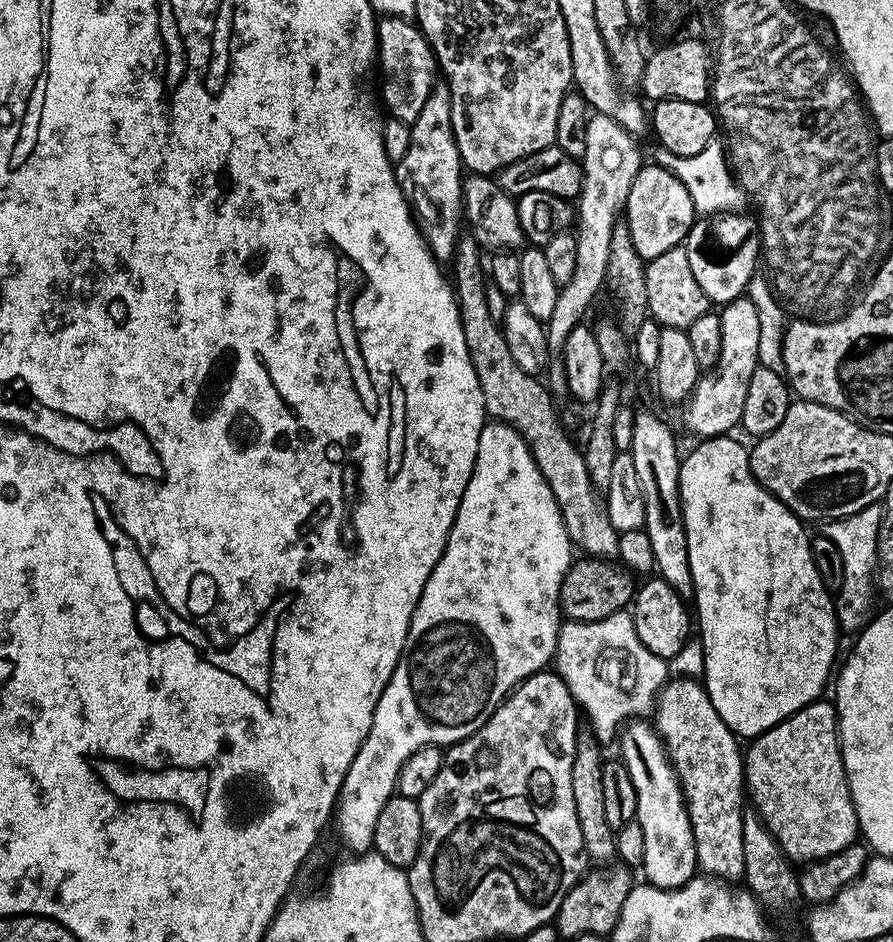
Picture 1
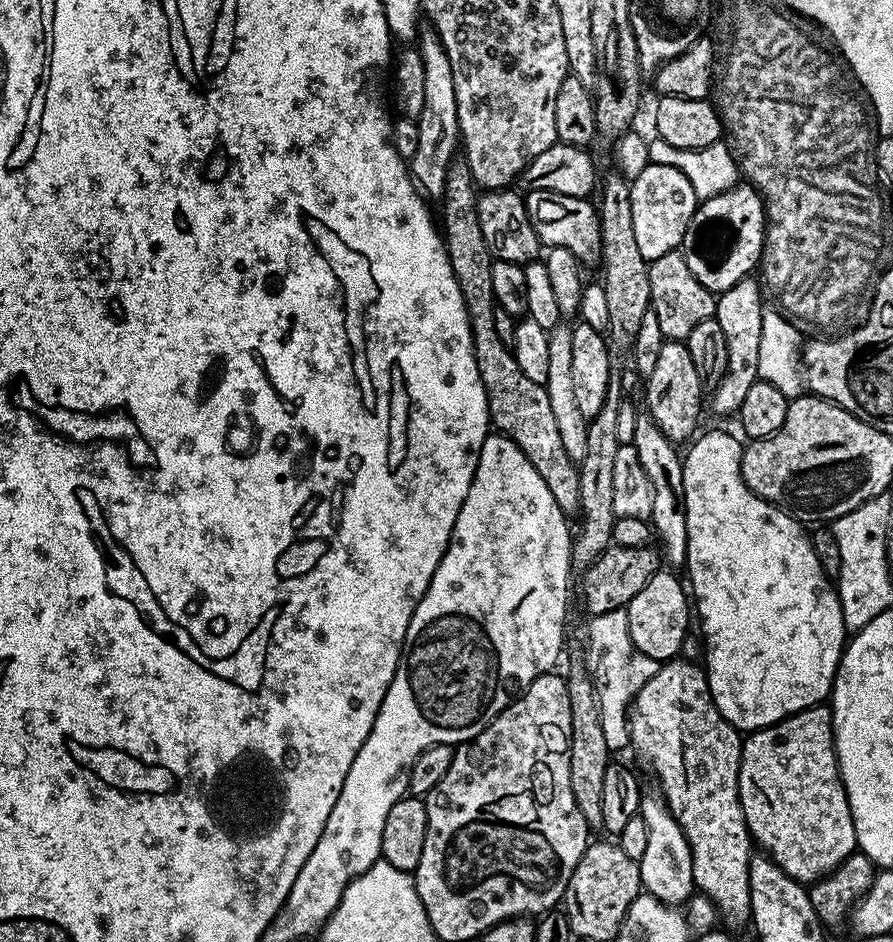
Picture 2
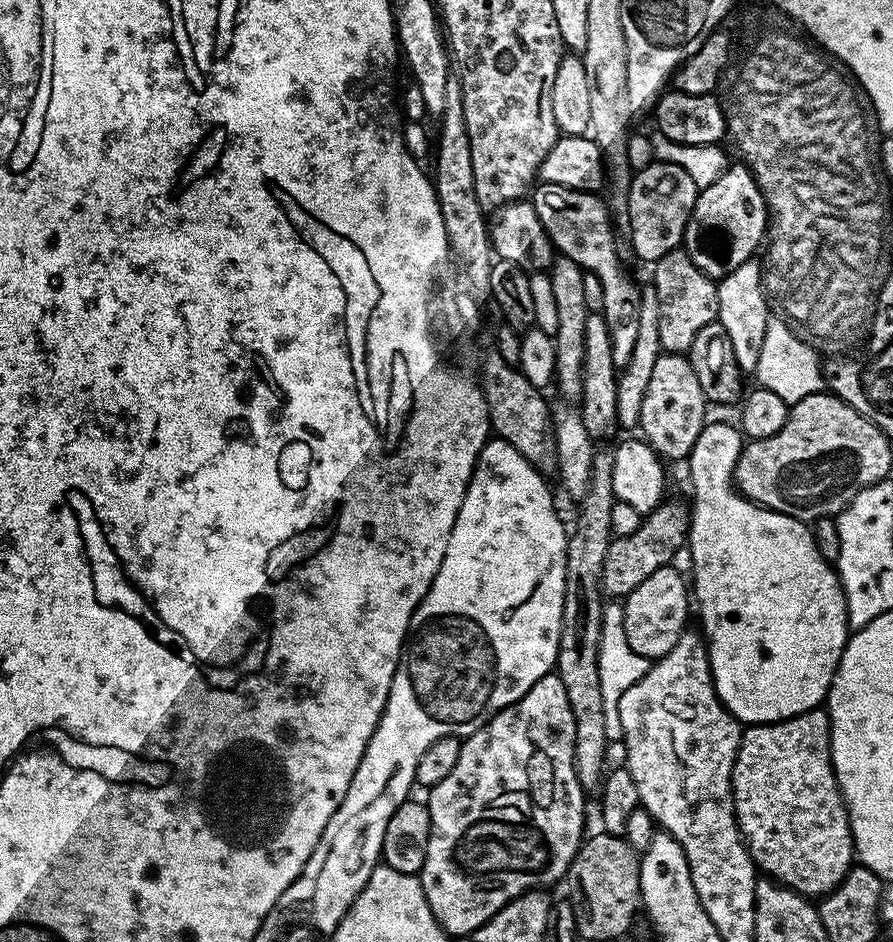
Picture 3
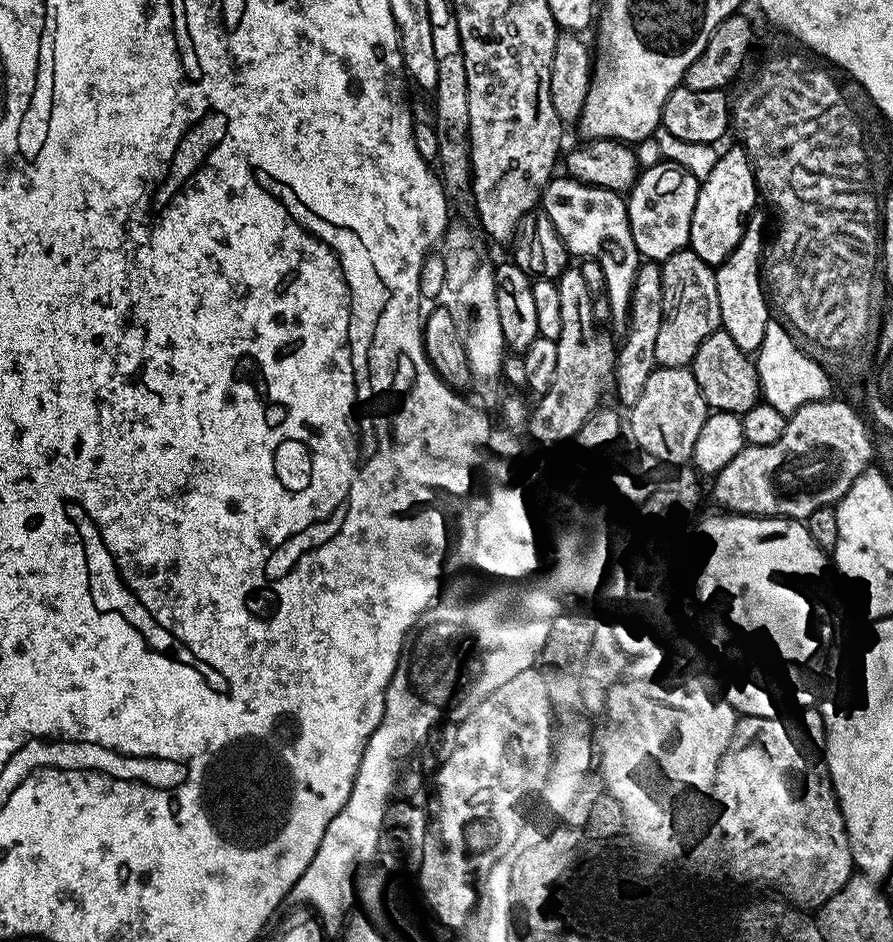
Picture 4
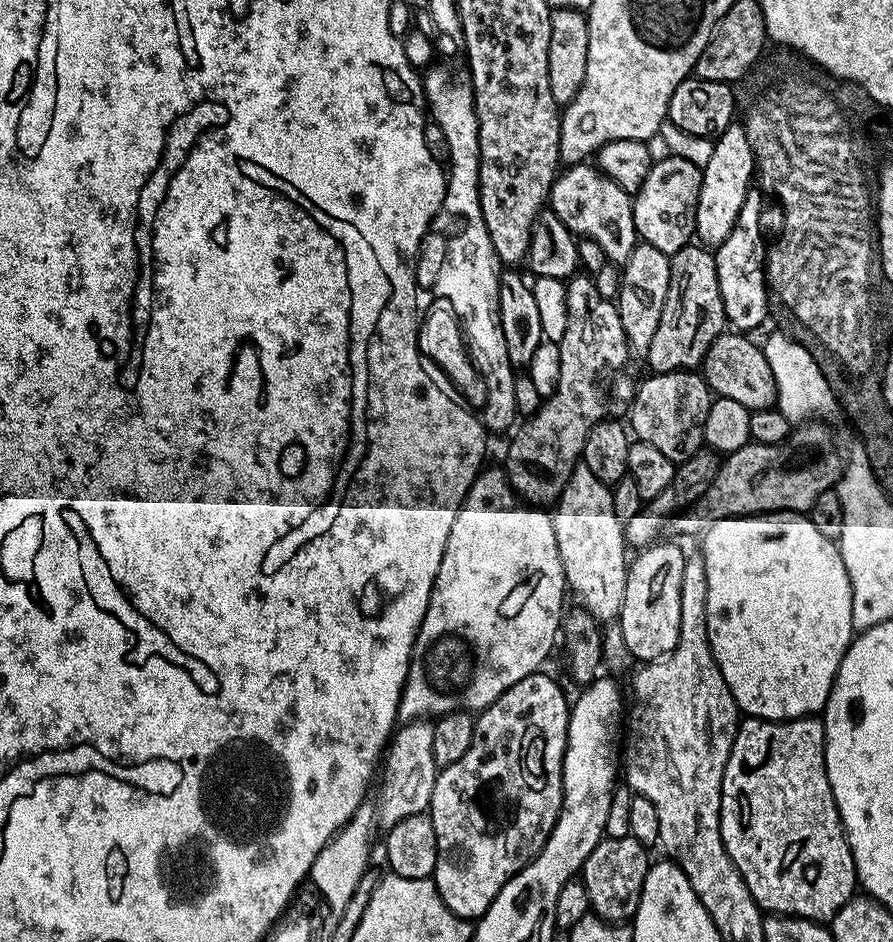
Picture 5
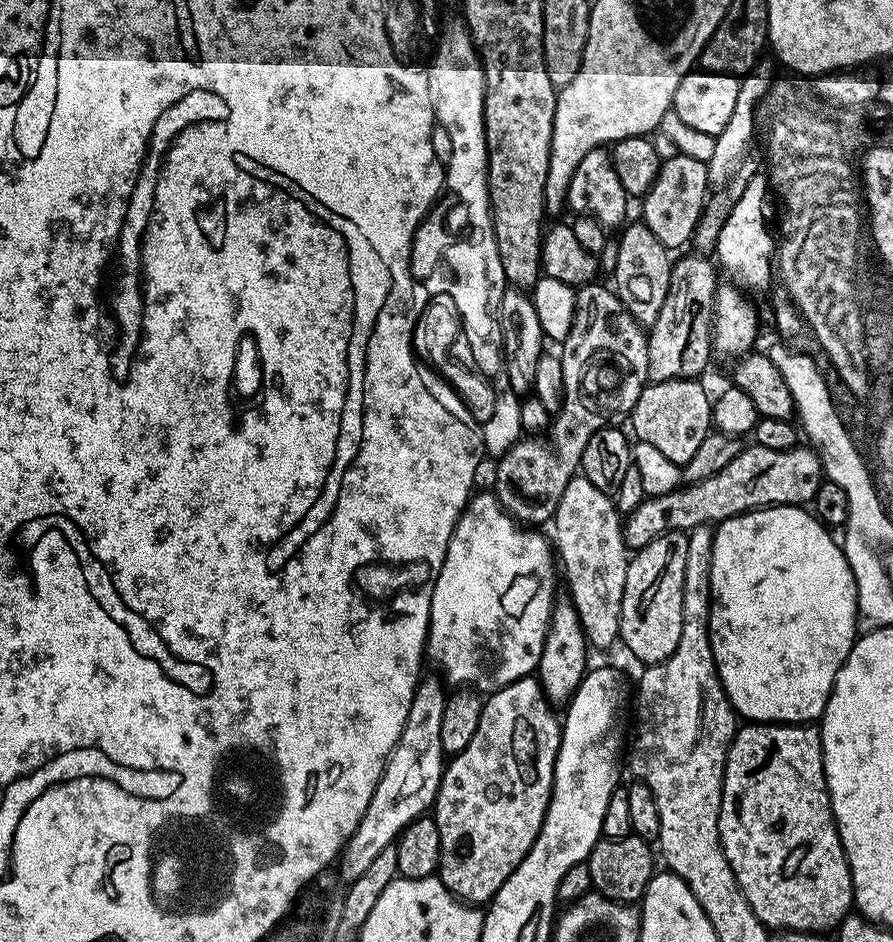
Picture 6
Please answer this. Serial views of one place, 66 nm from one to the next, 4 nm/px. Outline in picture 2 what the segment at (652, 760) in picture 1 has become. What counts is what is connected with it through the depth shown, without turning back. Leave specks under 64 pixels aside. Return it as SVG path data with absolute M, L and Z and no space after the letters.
M645 795L640 802L639 816L646 822L650 839L646 842L646 854L640 859L640 883L649 896L658 898L663 904L680 906L693 895L692 851L672 816L672 811L663 799Z

